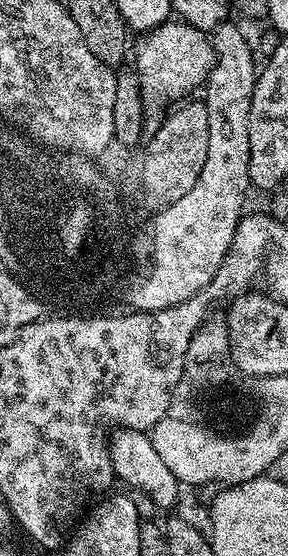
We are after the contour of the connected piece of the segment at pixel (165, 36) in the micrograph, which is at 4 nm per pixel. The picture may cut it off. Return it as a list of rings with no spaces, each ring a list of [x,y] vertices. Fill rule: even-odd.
[[[174,19],[145,32],[139,39],[134,69],[138,73],[141,100],[144,101],[145,136],[151,137],[161,127],[168,108],[205,84],[215,64],[215,53],[213,42],[205,32]]]

